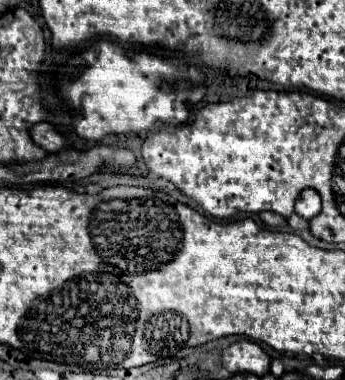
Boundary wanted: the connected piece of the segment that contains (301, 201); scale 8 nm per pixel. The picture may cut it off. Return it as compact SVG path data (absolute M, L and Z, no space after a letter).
M307 188L299 194L297 202L295 202L295 212L305 218L305 220L311 220L315 214L319 214L321 210L321 196L319 192L315 192L313 188Z

